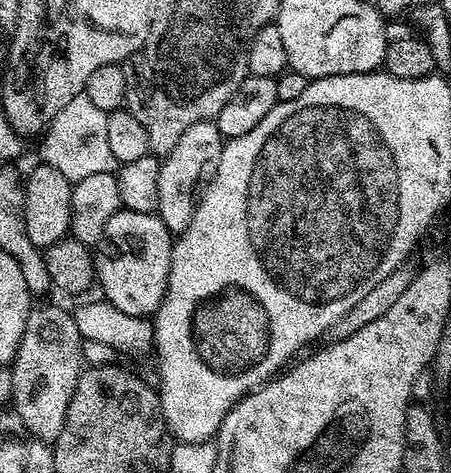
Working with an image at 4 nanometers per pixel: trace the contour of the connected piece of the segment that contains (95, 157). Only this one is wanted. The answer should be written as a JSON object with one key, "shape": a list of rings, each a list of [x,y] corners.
{"shape":[[[88,95],[74,97],[74,101],[67,102],[43,132],[43,162],[58,169],[58,173],[62,173],[62,177],[66,177],[71,184],[82,181],[82,177],[91,177],[94,173],[115,172],[118,164],[108,143],[107,120],[108,112],[98,109],[98,105],[94,105]]]}

